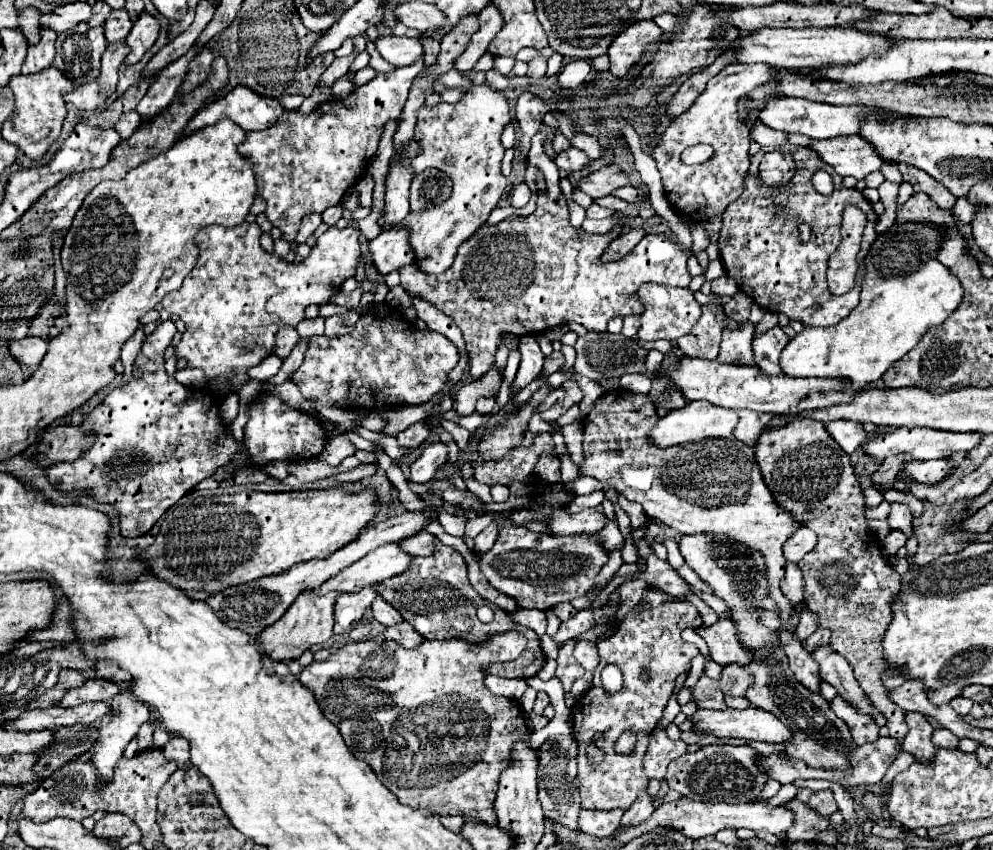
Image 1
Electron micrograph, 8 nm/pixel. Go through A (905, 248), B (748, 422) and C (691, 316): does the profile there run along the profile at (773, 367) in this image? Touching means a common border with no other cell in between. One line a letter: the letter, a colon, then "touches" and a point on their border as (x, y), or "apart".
A: touches (780, 357)
B: apart
C: apart

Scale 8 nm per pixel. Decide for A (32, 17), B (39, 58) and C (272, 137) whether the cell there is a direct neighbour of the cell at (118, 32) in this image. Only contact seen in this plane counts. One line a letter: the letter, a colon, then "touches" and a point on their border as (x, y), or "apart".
A: apart
B: apart
C: apart

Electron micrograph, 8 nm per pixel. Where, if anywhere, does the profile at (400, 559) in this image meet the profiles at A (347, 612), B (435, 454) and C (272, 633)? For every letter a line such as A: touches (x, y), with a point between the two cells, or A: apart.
A: touches (359, 590)
B: apart
C: touches (327, 592)

